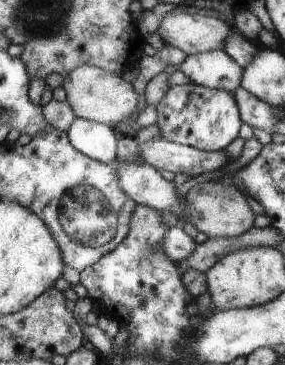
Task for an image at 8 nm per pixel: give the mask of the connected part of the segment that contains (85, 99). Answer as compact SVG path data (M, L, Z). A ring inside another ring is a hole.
M81 64L65 77L63 88L68 97L67 101L79 118L101 122L116 128L137 111L139 95L133 89L133 85L124 81L121 75L115 75L97 66Z

